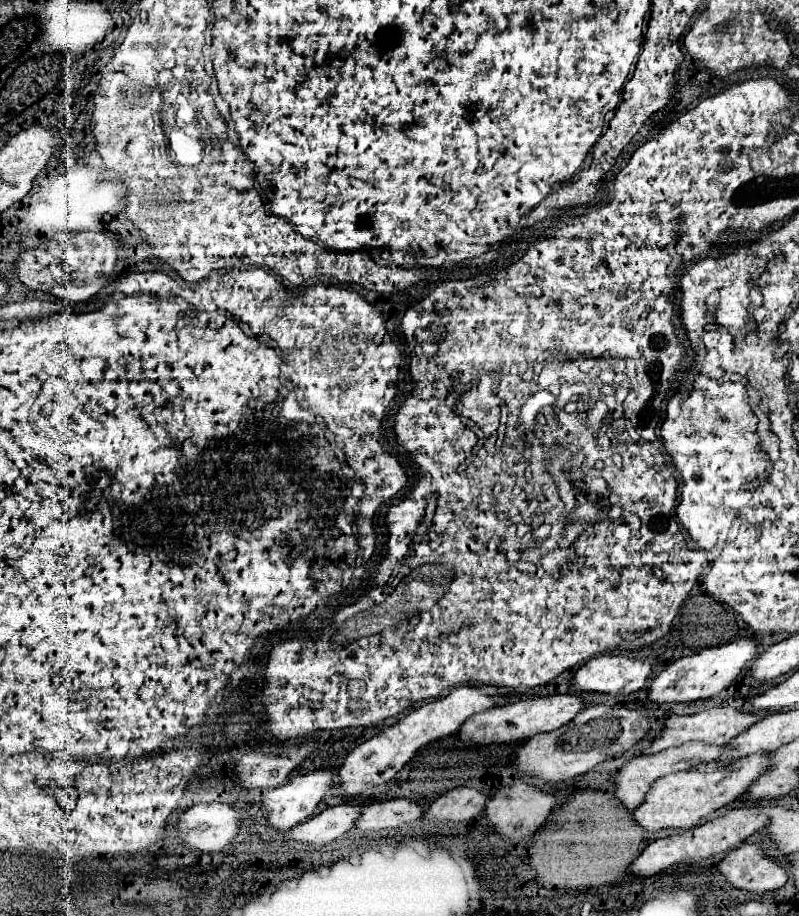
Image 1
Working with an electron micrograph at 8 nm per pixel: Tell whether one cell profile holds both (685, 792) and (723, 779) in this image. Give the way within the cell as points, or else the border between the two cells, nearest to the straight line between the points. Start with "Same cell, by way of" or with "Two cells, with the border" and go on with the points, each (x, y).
Same cell, by way of (707, 796)

